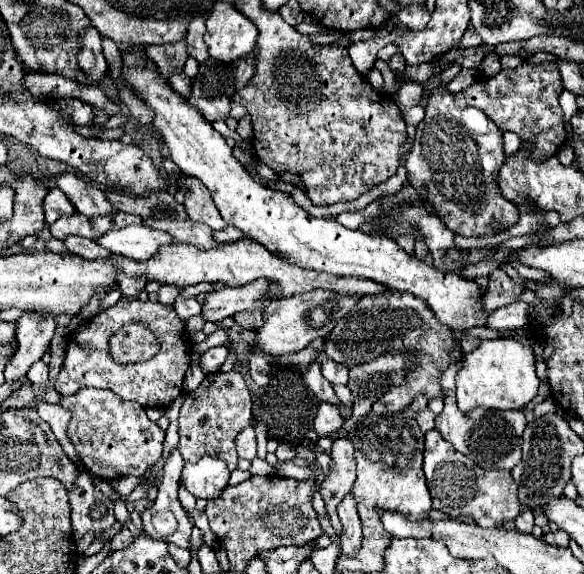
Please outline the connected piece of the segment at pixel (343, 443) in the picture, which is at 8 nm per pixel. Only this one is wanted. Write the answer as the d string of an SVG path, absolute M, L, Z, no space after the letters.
M353 431L348 433L348 436L340 438L340 440L334 440L332 444L332 460L334 460L334 466L332 470L326 474L322 486L320 486L320 492L322 492L322 498L326 502L326 510L330 514L330 522L332 526L340 532L340 520L338 520L338 514L336 514L336 506L342 502L342 498L346 494L350 494L352 490L352 484L354 484L354 478L356 478L356 462L354 462L354 447L350 438Z

